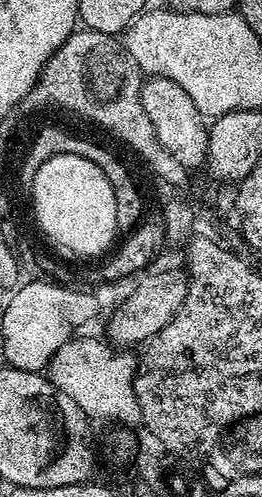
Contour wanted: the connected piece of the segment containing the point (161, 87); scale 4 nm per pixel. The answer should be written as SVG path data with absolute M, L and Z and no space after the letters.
M147 77L139 89L139 102L143 113L151 125L152 131L157 135L161 147L177 159L189 171L202 170L207 164L207 131L208 122L201 111L197 111L197 103L173 83L173 79L164 77Z

